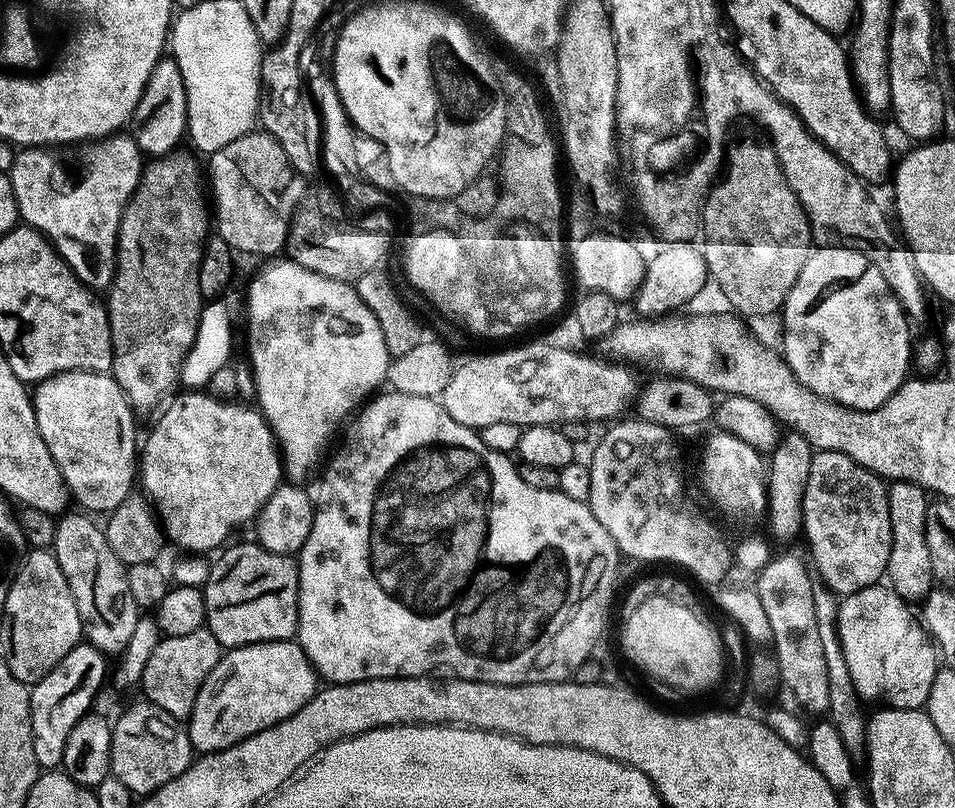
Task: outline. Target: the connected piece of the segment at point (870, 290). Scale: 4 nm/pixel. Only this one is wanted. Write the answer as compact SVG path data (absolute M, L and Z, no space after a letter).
M843 246L838 248L817 247L812 255L809 256L806 266L802 266L802 274L798 274L798 282L794 282L790 294L784 300L783 316L784 348L782 347L782 355L784 361L787 362L792 373L802 383L810 390L814 390L814 394L818 394L822 398L833 400L834 403L841 404L847 408L857 408L863 412L874 410L878 406L882 406L886 402L886 398L890 398L890 394L897 392L909 375L908 363L911 365L914 360L914 339L912 340L911 334L908 333L909 317L906 315L904 307L898 302L898 298L890 290L886 278L882 278L882 270L878 270L878 266L874 266L874 262L870 262L870 258L858 254L858 250Z

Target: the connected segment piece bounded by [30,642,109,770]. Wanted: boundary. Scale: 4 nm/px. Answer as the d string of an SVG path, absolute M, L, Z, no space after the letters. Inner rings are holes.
M81 642L46 674L37 684L30 688L30 710L32 711L32 737L34 738L34 758L38 758L41 769L56 770L64 763L66 738L70 730L93 711L92 703L104 684L104 671L109 662L104 653L89 642Z

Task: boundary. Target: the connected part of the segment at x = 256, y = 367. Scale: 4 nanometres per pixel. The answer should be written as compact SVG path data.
M282 258L269 259L265 263L268 265L248 284L248 360L252 363L252 380L256 383L256 396L260 399L258 408L264 419L268 421L268 427L271 428L279 451L282 453L283 471L289 481L304 482L300 480L306 479L308 471L319 462L324 447L332 440L332 435L336 431L339 433L345 421L377 391L375 388L380 383L383 385L387 381L390 357L386 350L386 338L382 338L382 330L378 326L378 318L374 318L374 314L370 314L366 302L362 302L362 298L351 283L343 280L331 280L314 270L306 270L306 266L295 264L290 258L280 259Z

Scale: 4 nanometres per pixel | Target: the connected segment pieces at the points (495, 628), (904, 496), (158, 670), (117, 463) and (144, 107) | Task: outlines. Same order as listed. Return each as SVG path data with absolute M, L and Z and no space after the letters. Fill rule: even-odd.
M395 390L389 391L389 393L389 396L377 395L367 406L361 407L355 419L347 425L347 428L349 427L348 433L346 433L347 428L343 433L343 436L345 435L344 445L333 454L332 461L329 462L328 469L324 472L324 488L328 491L324 496L324 505L321 508L319 505L315 509L312 525L310 526L310 534L298 553L298 563L300 565L300 613L298 614L296 636L298 637L300 649L308 656L308 660L316 670L317 677L329 685L353 684L363 680L394 678L395 676L427 676L435 673L435 668L449 668L452 671L449 673L453 677L461 680L477 680L487 684L563 684L571 681L575 671L578 670L578 666L586 662L596 652L596 643L599 642L600 635L604 632L604 623L608 620L608 607L612 604L612 587L616 584L616 567L619 566L620 560L622 561L622 556L616 547L616 543L612 541L610 534L606 534L602 522L598 522L598 518L594 518L591 508L588 507L585 501L566 498L566 494L562 494L558 490L534 490L534 486L522 482L519 467L515 463L512 465L508 461L511 459L505 453L498 450L490 450L490 446L486 446L486 442L482 442L477 429L462 426L462 422L454 422L454 418L450 418L450 414L439 399L430 396L402 394Z
M896 482L888 488L892 549L886 580L900 597L909 602L923 601L934 588L930 550L926 550L926 510L929 503L929 493L919 484Z
M202 627L190 634L164 636L154 646L154 654L146 661L146 670L142 670L139 687L144 688L143 699L149 704L158 706L158 710L166 710L175 720L187 721L194 710L194 702L198 698L198 690L202 690L202 682L218 666L222 649L218 638L209 628Z
M60 372L39 381L35 388L31 398L38 430L62 474L71 499L75 503L77 500L85 513L111 514L125 498L133 495L132 483L135 485L138 480L138 436L136 440L136 424L132 421L134 409L126 394L106 372Z
M162 58L150 74L150 82L146 82L142 98L138 98L138 106L130 121L130 135L145 157L155 158L175 151L179 145L176 143L185 139L187 127L188 99L182 70L178 70L175 60Z

